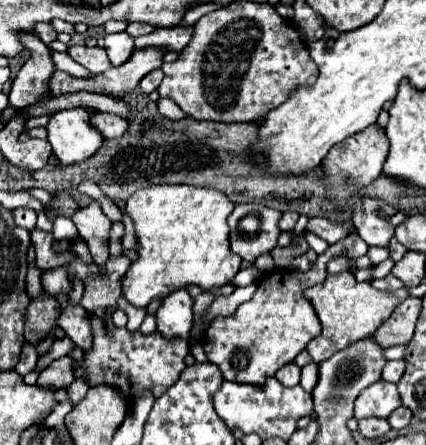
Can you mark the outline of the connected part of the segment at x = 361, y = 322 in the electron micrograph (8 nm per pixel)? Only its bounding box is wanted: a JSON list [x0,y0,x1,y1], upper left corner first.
[305,273,409,363]

